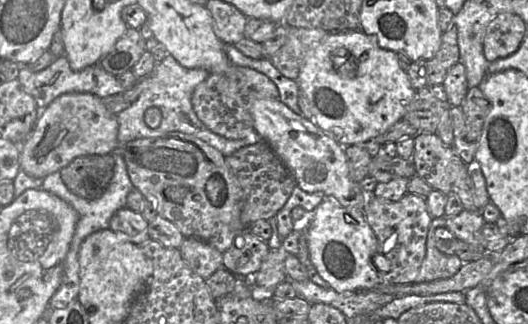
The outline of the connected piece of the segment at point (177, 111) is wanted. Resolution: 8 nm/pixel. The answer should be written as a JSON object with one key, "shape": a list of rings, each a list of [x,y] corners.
{"shape":[[[168,54],[155,65],[148,76],[138,78],[142,80],[142,92],[130,107],[116,115],[119,124],[118,149],[119,146],[123,147],[127,142],[135,139],[160,137],[168,132],[181,132],[205,141],[227,157],[243,147],[263,140],[255,130],[242,139],[228,139],[212,132],[200,121],[193,109],[192,94],[197,85],[209,74],[205,69],[186,68]]]}

